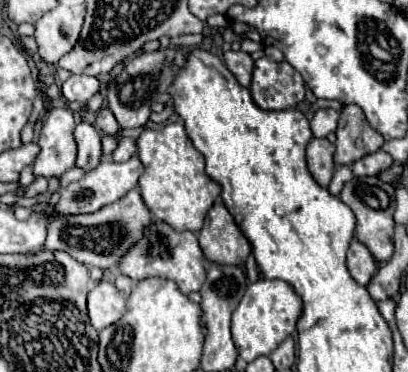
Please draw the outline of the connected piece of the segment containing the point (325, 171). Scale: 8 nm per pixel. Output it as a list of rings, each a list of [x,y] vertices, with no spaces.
[[[312,137],[308,147],[306,147],[306,161],[308,161],[308,169],[314,177],[314,181],[320,187],[328,187],[334,175],[334,145],[328,139],[318,139]]]

